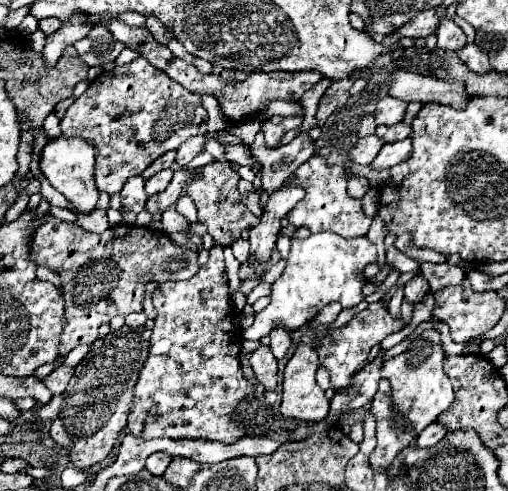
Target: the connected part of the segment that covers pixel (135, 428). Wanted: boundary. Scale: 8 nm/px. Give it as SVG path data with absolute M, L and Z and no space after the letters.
M214 245L210 249L208 263L202 265L192 279L188 279L188 281L158 283L158 287L152 293L152 301L154 301L154 307L156 307L158 315L156 315L156 325L152 329L152 337L150 337L150 353L148 353L148 359L144 363L144 369L142 369L142 373L138 377L138 383L136 383L136 389L134 389L134 403L132 403L132 409L130 409L130 415L128 415L128 431L134 437L140 437L140 439L158 439L158 437L182 439L182 437L188 437L188 439L210 439L210 441L220 441L220 443L234 443L234 441L238 441L240 437L246 435L246 431L240 429L230 419L230 413L232 413L232 409L236 407L236 403L240 399L250 395L252 387L246 383L246 379L242 375L242 369L240 369L240 339L242 339L240 311L236 311L232 307L232 301L230 301L230 289L228 289L228 283L224 279L224 251L222 251L222 247Z

